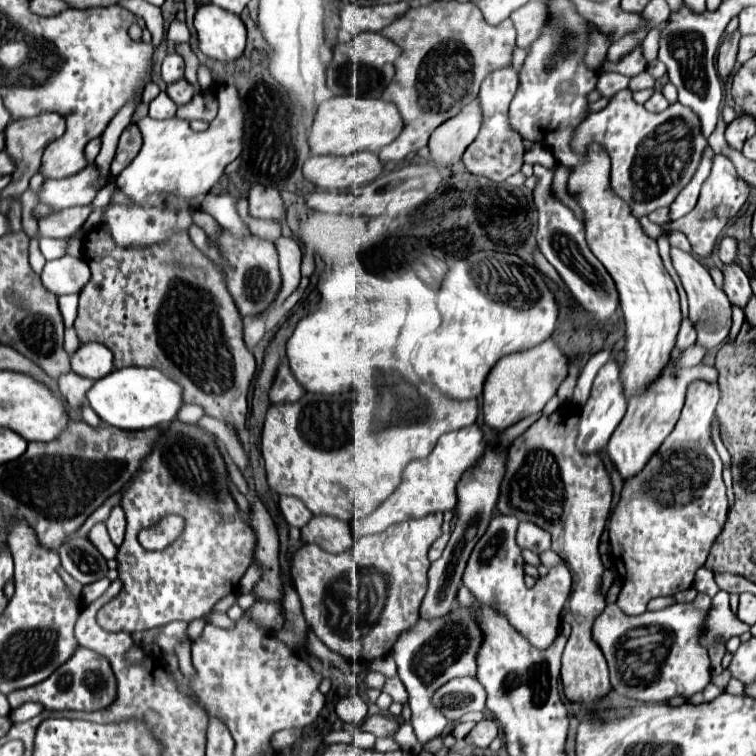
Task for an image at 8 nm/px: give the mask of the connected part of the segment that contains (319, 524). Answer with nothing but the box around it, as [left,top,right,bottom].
[301,515,353,553]

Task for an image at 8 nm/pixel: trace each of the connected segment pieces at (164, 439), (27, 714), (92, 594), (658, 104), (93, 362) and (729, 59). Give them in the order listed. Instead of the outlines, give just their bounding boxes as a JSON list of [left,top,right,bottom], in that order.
[[97,421,255,631],[9,703,43,723],[83,577,111,603],[645,89,669,111],[71,343,113,379],[717,31,741,81]]

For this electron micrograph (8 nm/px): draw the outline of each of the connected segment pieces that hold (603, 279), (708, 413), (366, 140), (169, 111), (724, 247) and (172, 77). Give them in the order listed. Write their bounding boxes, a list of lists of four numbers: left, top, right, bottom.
[[533,165,619,323],[609,381,729,615],[309,95,401,157],[149,91,177,119],[717,237,737,263],[161,53,185,83]]

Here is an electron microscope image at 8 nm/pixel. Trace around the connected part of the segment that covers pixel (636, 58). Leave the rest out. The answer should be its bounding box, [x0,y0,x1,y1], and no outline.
[599,45,647,77]

